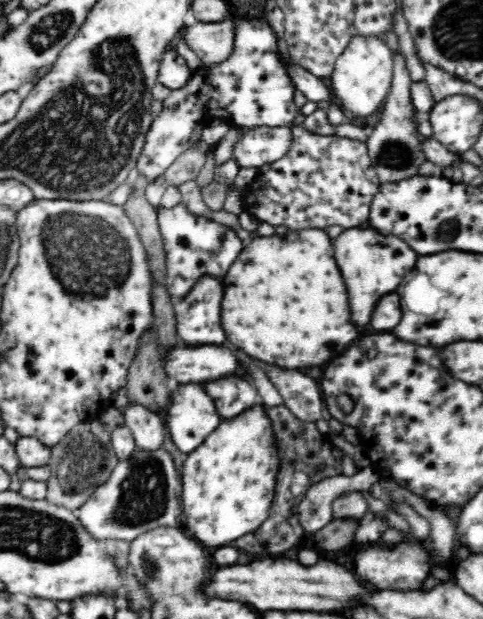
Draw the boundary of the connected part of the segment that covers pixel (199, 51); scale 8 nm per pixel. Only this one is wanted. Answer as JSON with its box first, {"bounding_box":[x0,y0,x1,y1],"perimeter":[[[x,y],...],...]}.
{"bounding_box":[181,17,234,65],"perimeter":[[[231,17],[222,22],[195,22],[184,25],[181,39],[195,51],[203,65],[222,63],[234,49],[234,24]]]}

